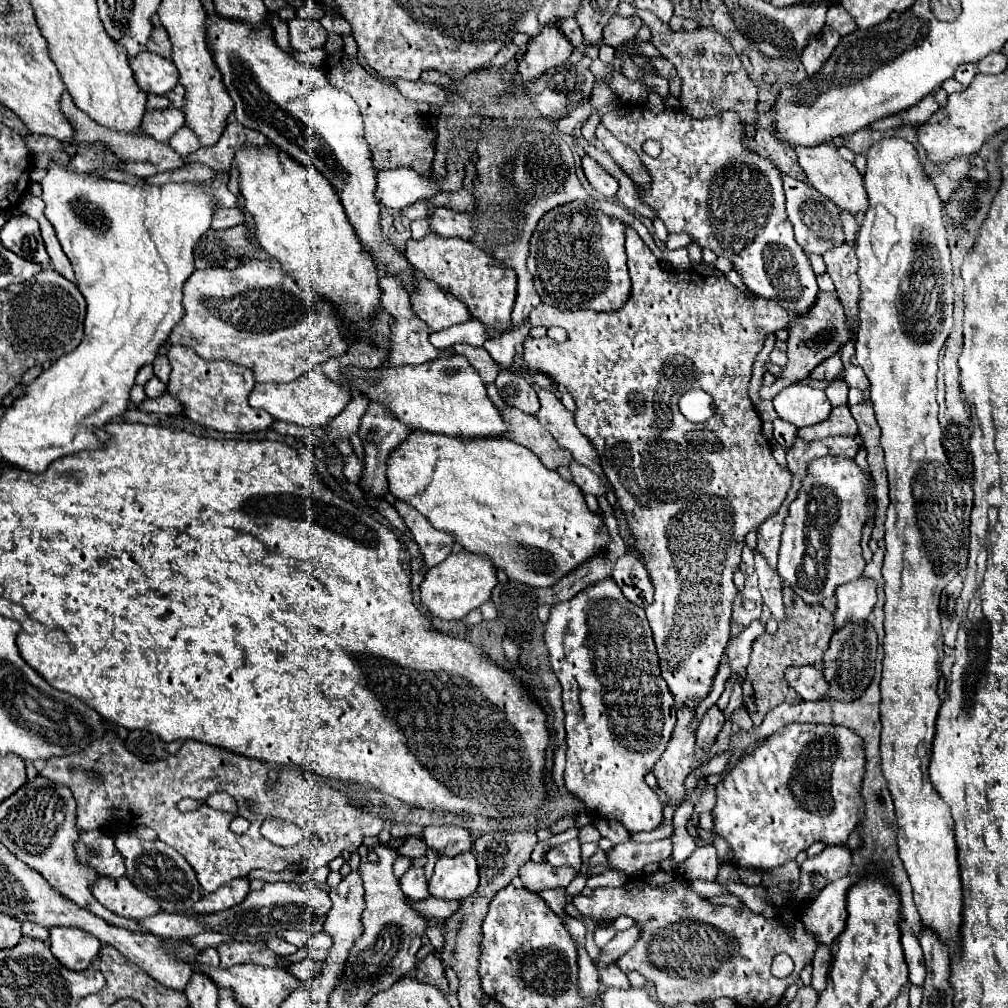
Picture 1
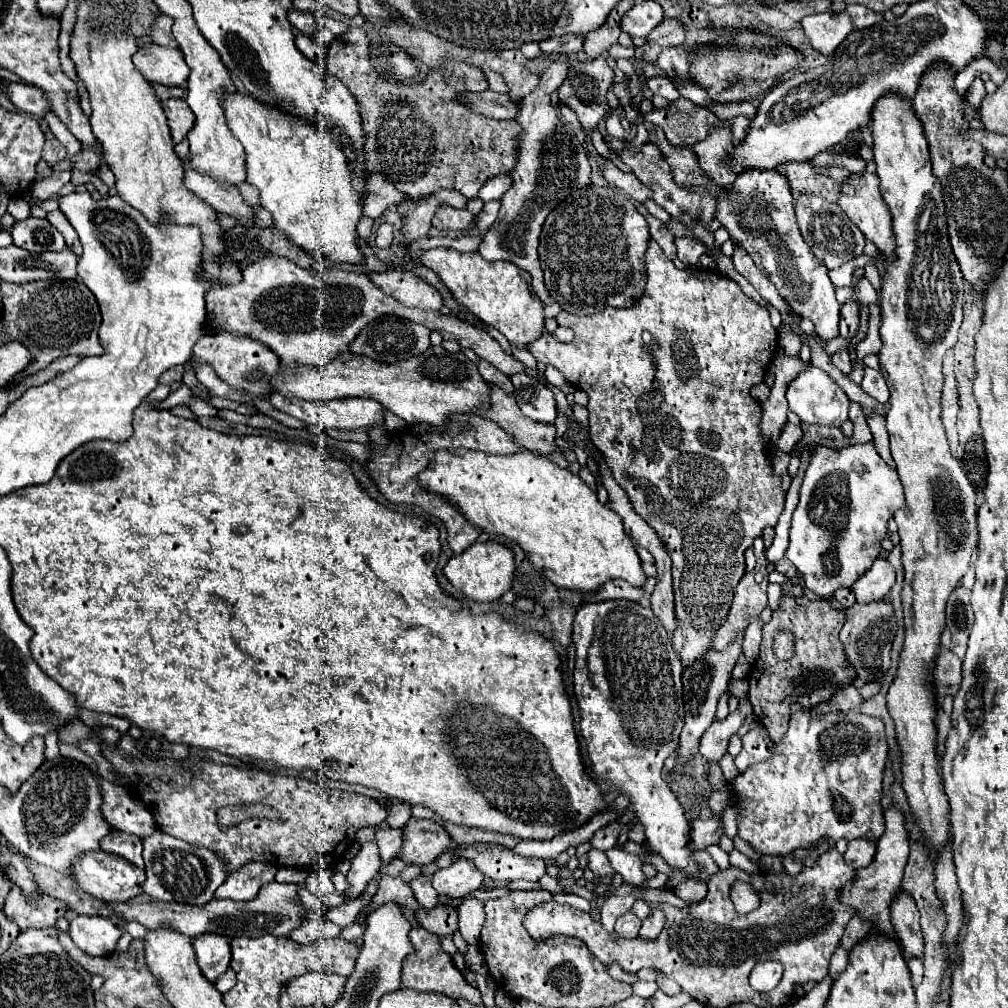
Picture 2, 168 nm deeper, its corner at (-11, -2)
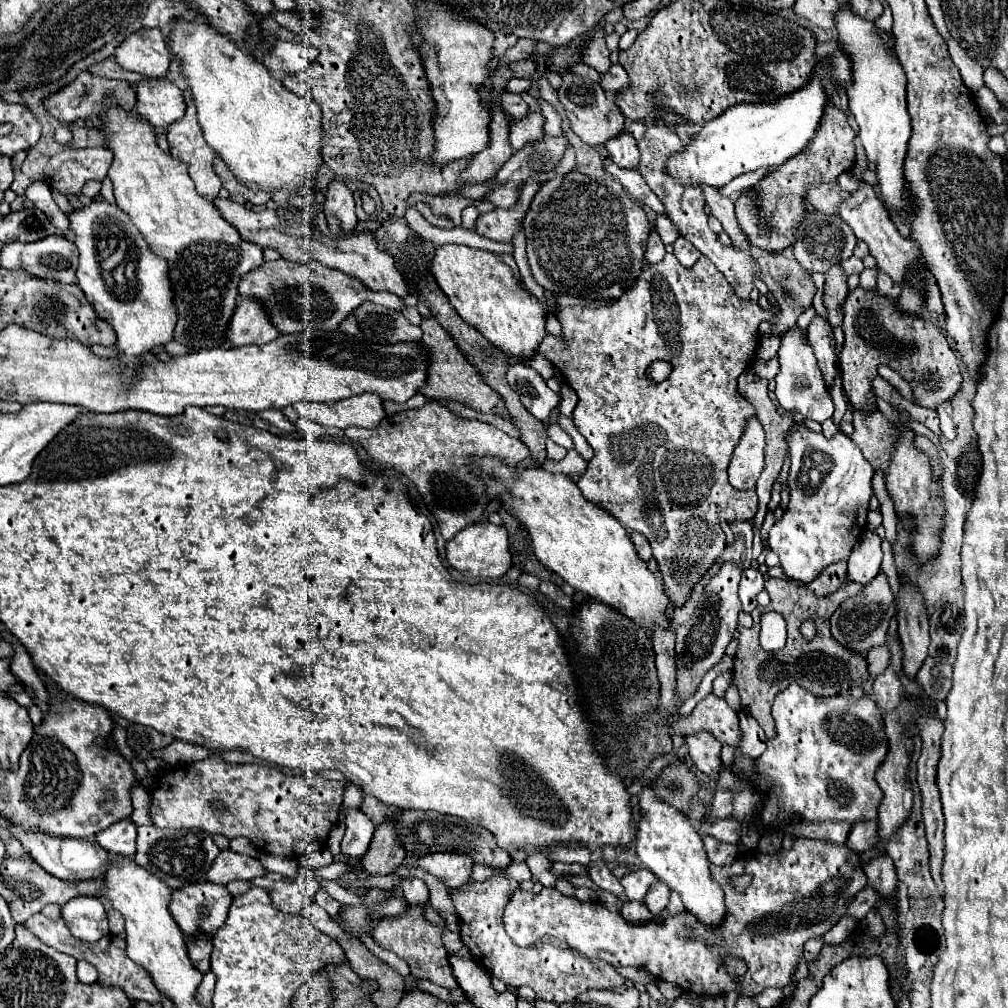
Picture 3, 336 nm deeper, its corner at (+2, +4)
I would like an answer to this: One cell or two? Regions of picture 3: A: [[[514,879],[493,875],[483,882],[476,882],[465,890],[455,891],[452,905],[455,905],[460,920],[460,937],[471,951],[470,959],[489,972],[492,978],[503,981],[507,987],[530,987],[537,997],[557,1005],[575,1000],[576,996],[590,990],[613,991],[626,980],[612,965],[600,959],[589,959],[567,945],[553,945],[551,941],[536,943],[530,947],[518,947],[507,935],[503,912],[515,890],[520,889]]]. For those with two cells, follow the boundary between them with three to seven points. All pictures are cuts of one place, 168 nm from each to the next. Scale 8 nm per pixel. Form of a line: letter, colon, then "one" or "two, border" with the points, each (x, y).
A: one

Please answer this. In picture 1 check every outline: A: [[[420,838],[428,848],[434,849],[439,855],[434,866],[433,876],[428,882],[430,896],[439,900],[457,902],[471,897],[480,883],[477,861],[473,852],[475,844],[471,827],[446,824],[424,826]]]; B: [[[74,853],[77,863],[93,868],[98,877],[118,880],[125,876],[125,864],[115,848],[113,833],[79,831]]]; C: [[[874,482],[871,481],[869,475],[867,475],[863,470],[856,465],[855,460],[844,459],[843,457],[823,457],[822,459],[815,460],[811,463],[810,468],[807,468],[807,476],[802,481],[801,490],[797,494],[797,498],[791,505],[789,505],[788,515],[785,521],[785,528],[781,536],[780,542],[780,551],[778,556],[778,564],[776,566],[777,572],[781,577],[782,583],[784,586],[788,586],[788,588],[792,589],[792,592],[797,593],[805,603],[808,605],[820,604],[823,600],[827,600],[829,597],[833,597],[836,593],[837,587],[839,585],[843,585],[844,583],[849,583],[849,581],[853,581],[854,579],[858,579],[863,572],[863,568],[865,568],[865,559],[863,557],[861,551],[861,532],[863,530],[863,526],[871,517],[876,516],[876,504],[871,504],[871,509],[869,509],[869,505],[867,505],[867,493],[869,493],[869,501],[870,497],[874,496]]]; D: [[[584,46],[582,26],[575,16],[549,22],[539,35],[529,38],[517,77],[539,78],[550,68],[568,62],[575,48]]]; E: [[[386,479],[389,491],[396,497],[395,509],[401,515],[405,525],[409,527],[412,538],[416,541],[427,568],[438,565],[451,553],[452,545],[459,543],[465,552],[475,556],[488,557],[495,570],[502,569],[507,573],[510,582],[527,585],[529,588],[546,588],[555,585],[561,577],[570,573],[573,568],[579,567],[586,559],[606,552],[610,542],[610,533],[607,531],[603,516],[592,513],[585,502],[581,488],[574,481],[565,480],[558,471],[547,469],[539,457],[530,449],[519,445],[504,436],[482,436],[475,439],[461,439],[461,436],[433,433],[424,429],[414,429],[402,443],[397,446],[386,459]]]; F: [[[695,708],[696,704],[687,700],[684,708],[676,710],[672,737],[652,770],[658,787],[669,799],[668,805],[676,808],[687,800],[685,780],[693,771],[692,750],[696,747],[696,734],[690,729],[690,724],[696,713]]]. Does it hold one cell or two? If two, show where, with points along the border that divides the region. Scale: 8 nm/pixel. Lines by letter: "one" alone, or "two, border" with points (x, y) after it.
A: two, border (472, 851), (460, 852), (453, 856), (442, 854), (439, 856)
B: one
C: one
D: two, border (560, 20), (560, 29), (575, 47)
E: two, border (397, 500), (408, 503), (422, 514), (434, 528), (445, 530), (455, 542)
F: one

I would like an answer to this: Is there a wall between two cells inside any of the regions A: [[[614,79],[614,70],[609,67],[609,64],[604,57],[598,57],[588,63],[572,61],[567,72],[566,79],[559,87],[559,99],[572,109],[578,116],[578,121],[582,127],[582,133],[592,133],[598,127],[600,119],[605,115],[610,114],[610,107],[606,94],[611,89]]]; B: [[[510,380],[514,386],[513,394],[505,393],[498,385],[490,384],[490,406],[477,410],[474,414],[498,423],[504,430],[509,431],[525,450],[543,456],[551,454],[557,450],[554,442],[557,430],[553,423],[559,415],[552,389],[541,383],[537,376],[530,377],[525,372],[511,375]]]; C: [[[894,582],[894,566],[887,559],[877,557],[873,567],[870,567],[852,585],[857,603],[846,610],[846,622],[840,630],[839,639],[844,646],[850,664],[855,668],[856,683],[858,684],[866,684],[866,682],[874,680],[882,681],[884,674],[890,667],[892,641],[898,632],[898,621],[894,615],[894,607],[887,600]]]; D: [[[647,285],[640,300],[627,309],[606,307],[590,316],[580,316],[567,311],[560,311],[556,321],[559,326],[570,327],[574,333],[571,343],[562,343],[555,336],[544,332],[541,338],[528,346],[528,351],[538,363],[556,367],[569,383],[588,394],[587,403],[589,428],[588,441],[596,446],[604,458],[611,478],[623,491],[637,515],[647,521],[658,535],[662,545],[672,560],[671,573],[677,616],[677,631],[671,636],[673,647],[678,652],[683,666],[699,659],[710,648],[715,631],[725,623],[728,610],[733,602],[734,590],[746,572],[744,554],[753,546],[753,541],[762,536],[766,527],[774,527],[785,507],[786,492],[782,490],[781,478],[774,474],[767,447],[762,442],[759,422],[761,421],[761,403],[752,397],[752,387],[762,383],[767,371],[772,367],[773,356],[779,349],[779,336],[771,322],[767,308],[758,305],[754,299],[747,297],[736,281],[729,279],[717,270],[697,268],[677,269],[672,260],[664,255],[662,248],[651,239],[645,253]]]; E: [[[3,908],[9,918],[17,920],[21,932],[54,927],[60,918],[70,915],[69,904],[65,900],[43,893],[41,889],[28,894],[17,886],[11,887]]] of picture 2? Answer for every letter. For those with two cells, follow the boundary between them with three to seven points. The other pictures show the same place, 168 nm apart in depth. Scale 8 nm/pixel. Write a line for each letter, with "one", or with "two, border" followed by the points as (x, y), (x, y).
A: one
B: two, border (513, 394), (517, 406), (527, 416), (539, 422), (552, 424)
C: two, border (886, 599), (871, 600), (865, 603), (857, 602)
D: one
E: one

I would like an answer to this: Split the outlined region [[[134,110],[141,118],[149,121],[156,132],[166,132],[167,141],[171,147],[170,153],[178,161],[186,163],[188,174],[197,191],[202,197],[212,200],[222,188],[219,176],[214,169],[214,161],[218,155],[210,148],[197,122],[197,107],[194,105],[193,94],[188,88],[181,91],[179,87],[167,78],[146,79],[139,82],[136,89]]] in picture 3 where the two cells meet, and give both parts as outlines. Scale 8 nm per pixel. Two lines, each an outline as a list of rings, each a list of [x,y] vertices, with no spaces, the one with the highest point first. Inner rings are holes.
[[[144,78],[135,92],[134,110],[158,133],[165,132],[171,123],[182,119],[186,113],[183,90],[167,78]]]
[[[188,88],[183,89],[183,97],[186,104],[185,115],[183,115],[182,119],[171,123],[165,130],[167,141],[169,141],[171,147],[170,153],[178,161],[186,163],[188,174],[191,176],[191,180],[194,181],[194,185],[200,195],[212,200],[212,197],[217,196],[222,188],[219,176],[217,176],[214,169],[214,161],[216,161],[218,155],[205,141],[202,129],[197,122],[197,107],[194,105],[193,94]]]

